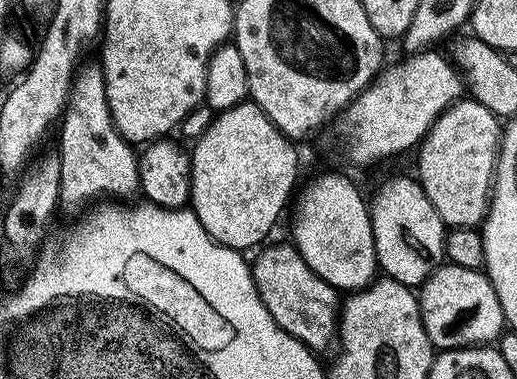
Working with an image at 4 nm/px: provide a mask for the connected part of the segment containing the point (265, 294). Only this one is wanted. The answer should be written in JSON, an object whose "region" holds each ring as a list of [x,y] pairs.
{"region":[[[294,245],[271,246],[258,251],[259,259],[253,262],[253,273],[257,292],[269,308],[269,316],[277,320],[277,324],[289,336],[293,336],[301,345],[312,352],[319,352],[323,346],[323,334],[334,335],[339,329],[341,313],[341,294],[334,290],[301,256]]]}

